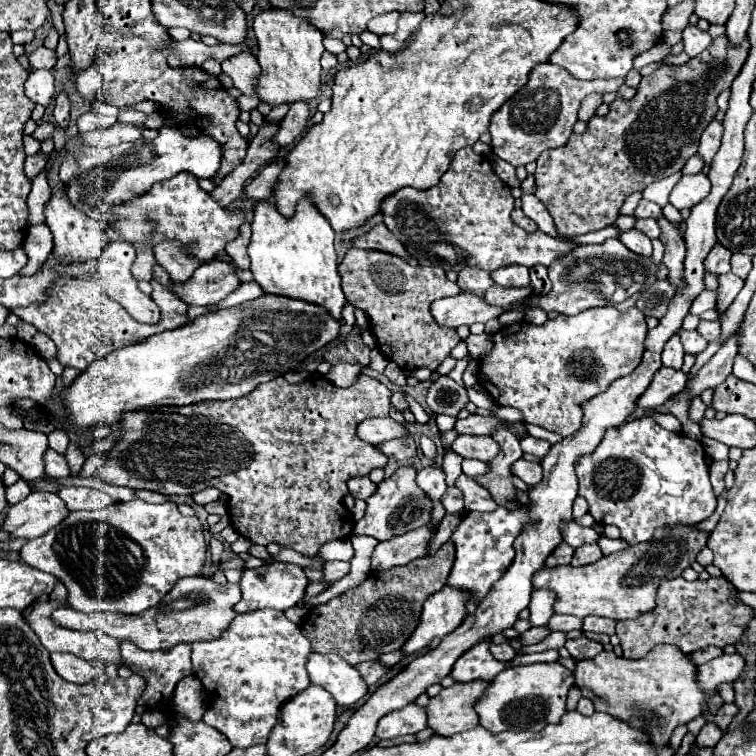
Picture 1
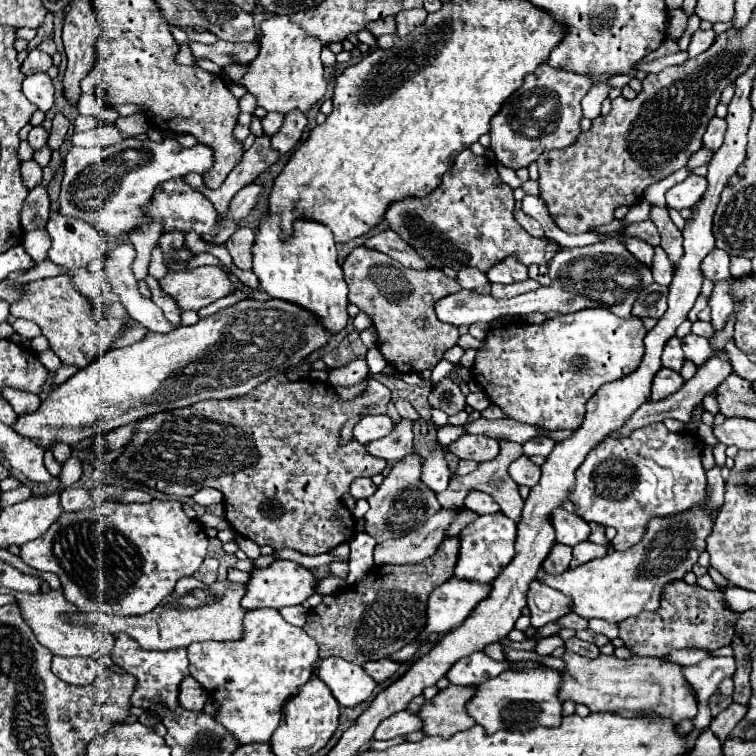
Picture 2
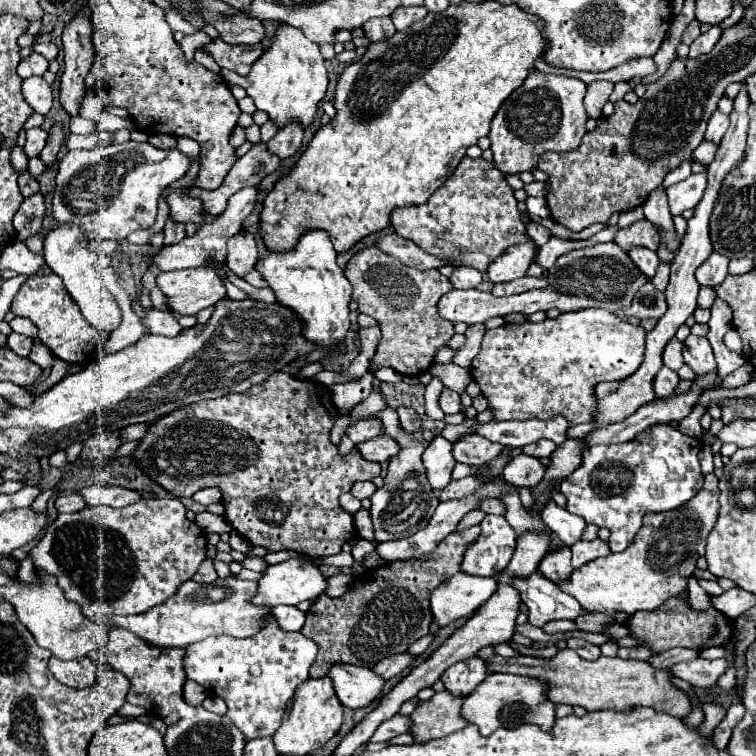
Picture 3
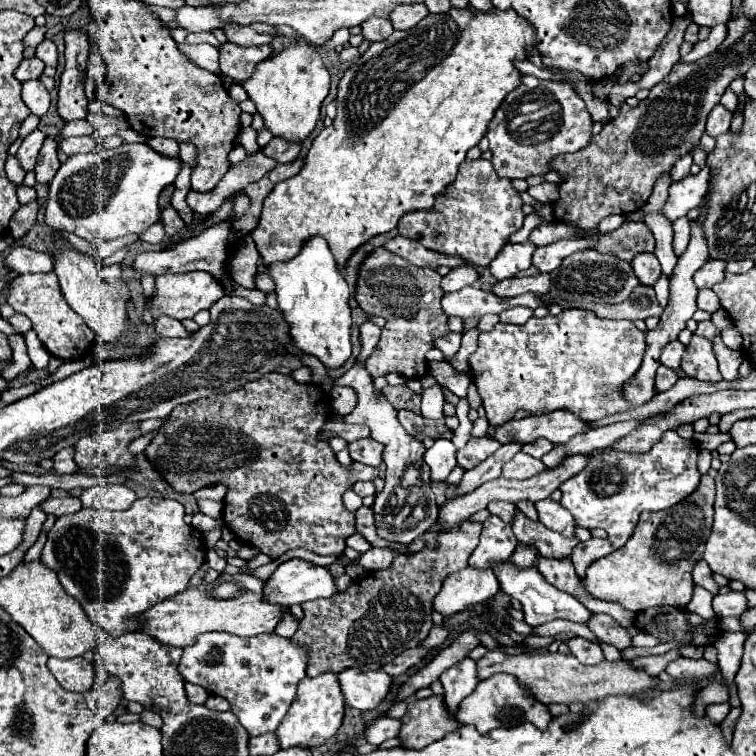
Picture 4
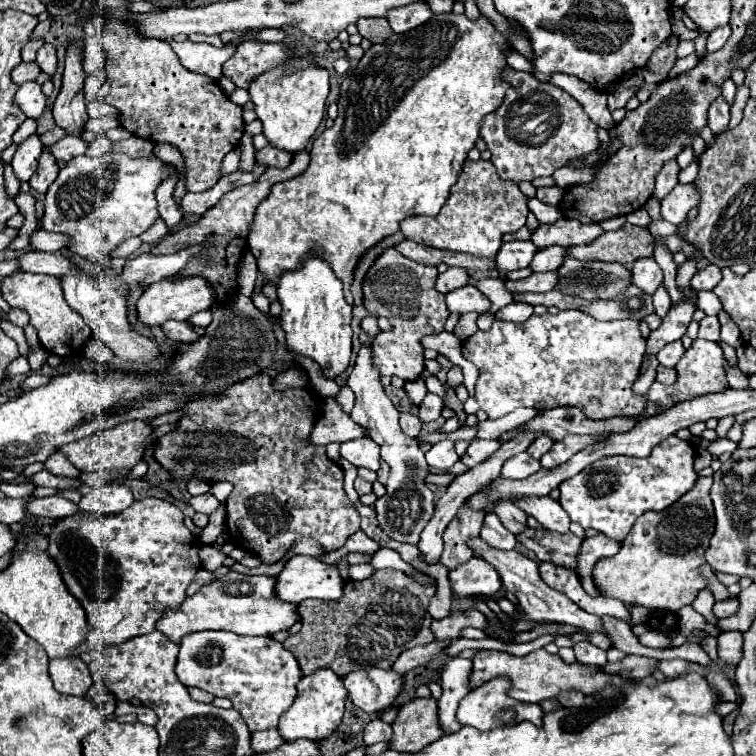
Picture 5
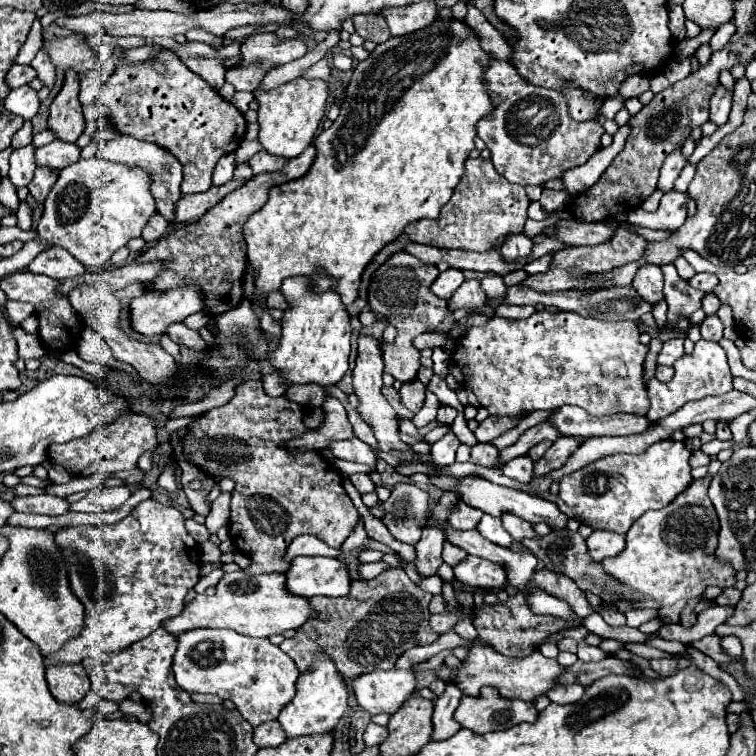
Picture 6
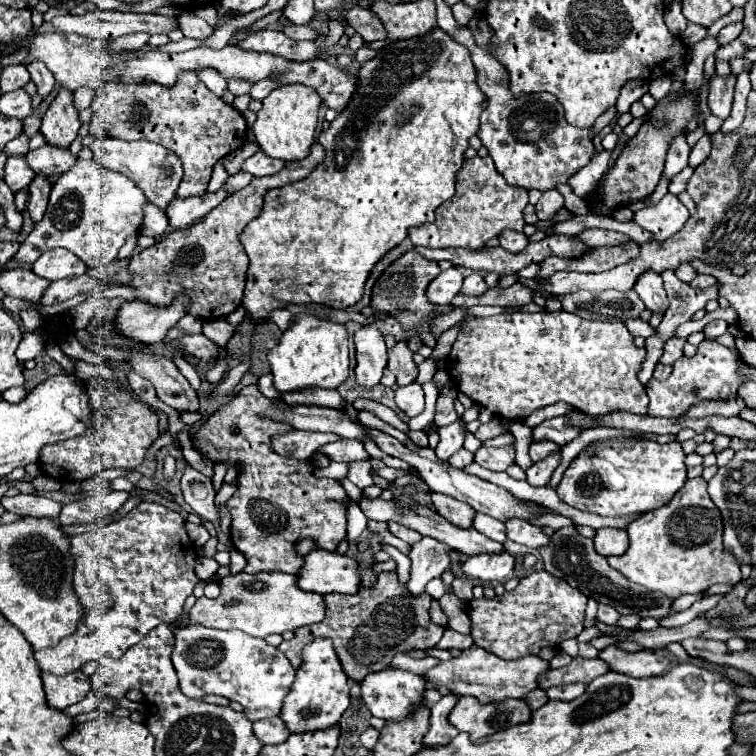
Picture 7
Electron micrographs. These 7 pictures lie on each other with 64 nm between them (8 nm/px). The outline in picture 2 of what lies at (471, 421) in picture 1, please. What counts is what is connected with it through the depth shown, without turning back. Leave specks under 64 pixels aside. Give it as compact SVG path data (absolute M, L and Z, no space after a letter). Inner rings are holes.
M478 418L472 422L464 424L468 434L484 434L490 438L506 438L518 444L524 444L530 438L536 438L544 430L538 426L522 424L516 420L488 420L488 418Z

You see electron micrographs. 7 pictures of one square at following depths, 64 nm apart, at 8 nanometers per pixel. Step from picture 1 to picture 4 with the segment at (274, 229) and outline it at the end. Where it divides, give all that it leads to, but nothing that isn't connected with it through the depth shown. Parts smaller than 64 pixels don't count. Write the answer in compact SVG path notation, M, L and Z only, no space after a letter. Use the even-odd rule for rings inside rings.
M322 236L308 238L292 260L268 264L266 272L276 284L278 308L290 324L294 346L320 358L320 362L328 368L342 366L350 356L352 318L348 298L352 296L352 290L338 270L328 242Z

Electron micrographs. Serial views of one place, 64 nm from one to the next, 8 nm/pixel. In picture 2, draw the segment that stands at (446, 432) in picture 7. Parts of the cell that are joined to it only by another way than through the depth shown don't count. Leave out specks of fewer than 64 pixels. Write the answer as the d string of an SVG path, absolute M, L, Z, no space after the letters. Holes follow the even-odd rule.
M442 448L434 450L424 466L422 466L422 480L428 488L432 488L432 492L444 492L448 488L448 482L450 482L450 472L448 472L448 466L446 466L446 460L444 460L444 452Z

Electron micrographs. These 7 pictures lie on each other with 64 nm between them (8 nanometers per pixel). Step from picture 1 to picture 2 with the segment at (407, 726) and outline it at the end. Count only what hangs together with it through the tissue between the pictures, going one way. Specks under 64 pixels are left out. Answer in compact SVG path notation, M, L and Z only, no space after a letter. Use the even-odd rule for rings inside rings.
M402 710L402 712L396 712L396 714L388 716L386 720L382 720L374 732L374 738L376 740L388 740L388 738L396 738L396 736L406 736L410 732L422 730L422 726L424 724L416 712Z

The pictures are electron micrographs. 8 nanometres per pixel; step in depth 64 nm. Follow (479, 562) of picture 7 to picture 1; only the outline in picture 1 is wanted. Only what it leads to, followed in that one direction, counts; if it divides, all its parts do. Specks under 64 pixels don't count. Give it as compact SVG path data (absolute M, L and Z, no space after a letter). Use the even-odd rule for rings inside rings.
M444 586L440 592L432 594L424 602L420 624L408 638L408 644L400 648L400 652L404 652L404 656L412 656L424 650L434 638L448 636L464 620L466 600L468 600L466 592L460 592L450 586Z

